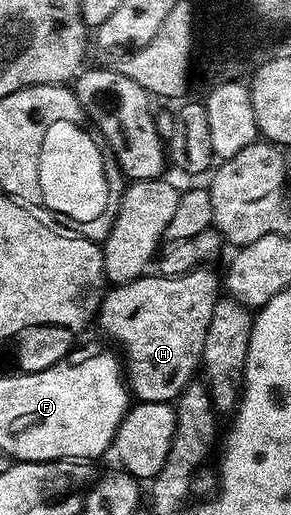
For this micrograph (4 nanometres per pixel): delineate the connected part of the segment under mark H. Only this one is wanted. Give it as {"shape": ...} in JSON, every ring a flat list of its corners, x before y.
{"shape":[[203,266,193,268,183,276,143,274,132,282,111,287,103,295,102,307,96,317,97,323,102,323,103,330,122,347,120,356,124,361,124,376,128,381,129,391,139,401,165,404,177,401,181,392,195,379,202,363,204,334,208,334,212,310,220,299,220,276,214,270,213,267]]}

